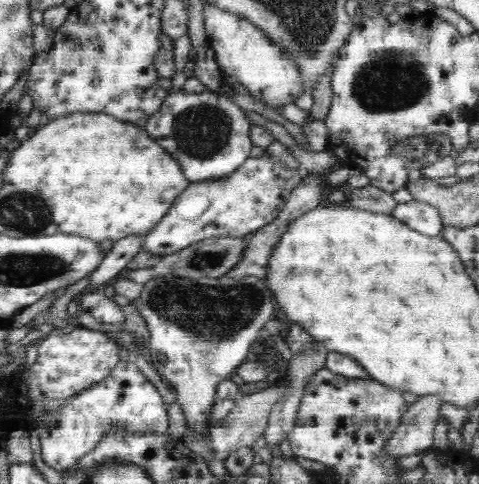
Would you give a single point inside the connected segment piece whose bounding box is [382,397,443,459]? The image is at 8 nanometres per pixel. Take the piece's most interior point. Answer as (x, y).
(415, 434)

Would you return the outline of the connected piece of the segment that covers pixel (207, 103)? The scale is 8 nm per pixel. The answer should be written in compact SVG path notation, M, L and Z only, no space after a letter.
M180 90L166 95L160 110L142 124L142 129L180 163L190 185L199 185L225 181L247 160L253 147L251 126L246 119L246 107L238 99L210 90L201 93Z

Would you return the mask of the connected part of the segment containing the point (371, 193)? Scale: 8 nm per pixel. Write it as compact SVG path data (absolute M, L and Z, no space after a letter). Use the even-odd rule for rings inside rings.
M371 185L356 189L349 188L347 189L347 195L347 204L370 212L391 214L399 203L394 200L392 193Z

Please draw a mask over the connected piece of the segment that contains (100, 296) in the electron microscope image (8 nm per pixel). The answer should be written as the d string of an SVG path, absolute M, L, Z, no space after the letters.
M87 290L77 298L81 306L79 311L92 316L98 322L122 324L126 320L122 307L100 290Z

